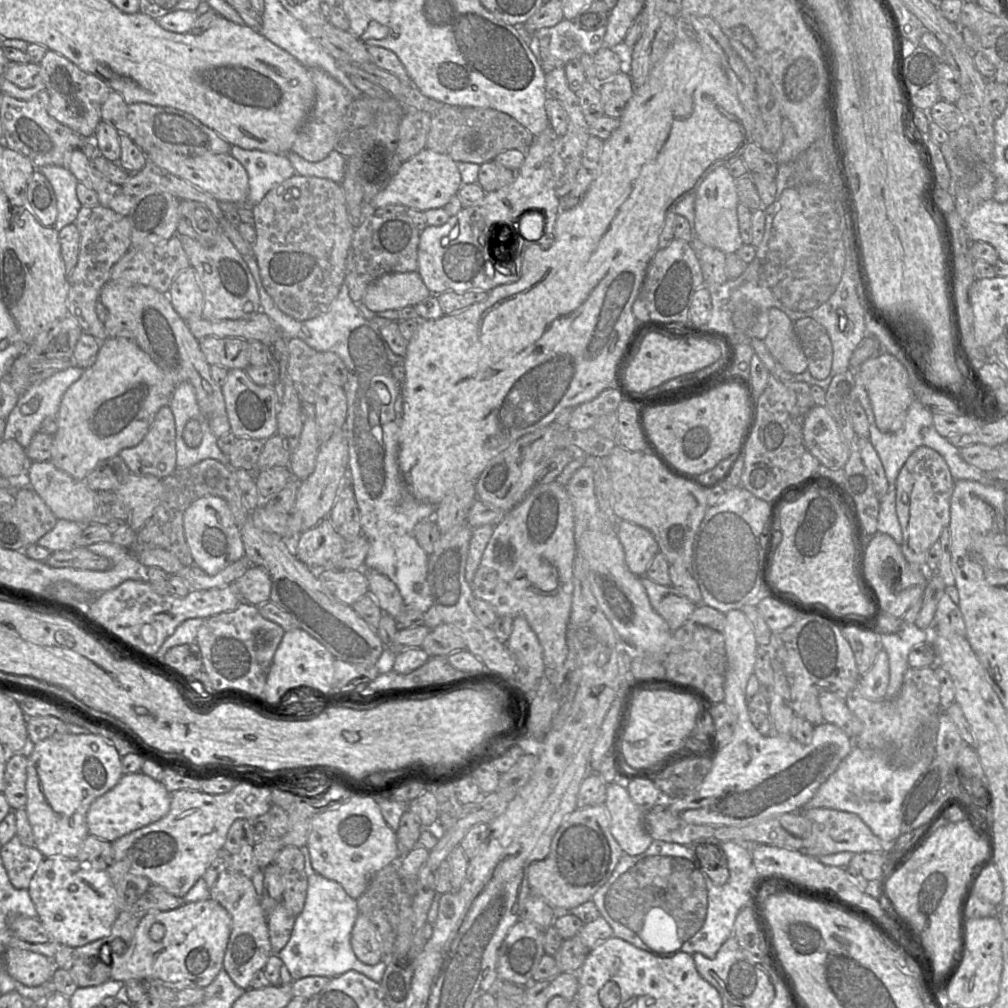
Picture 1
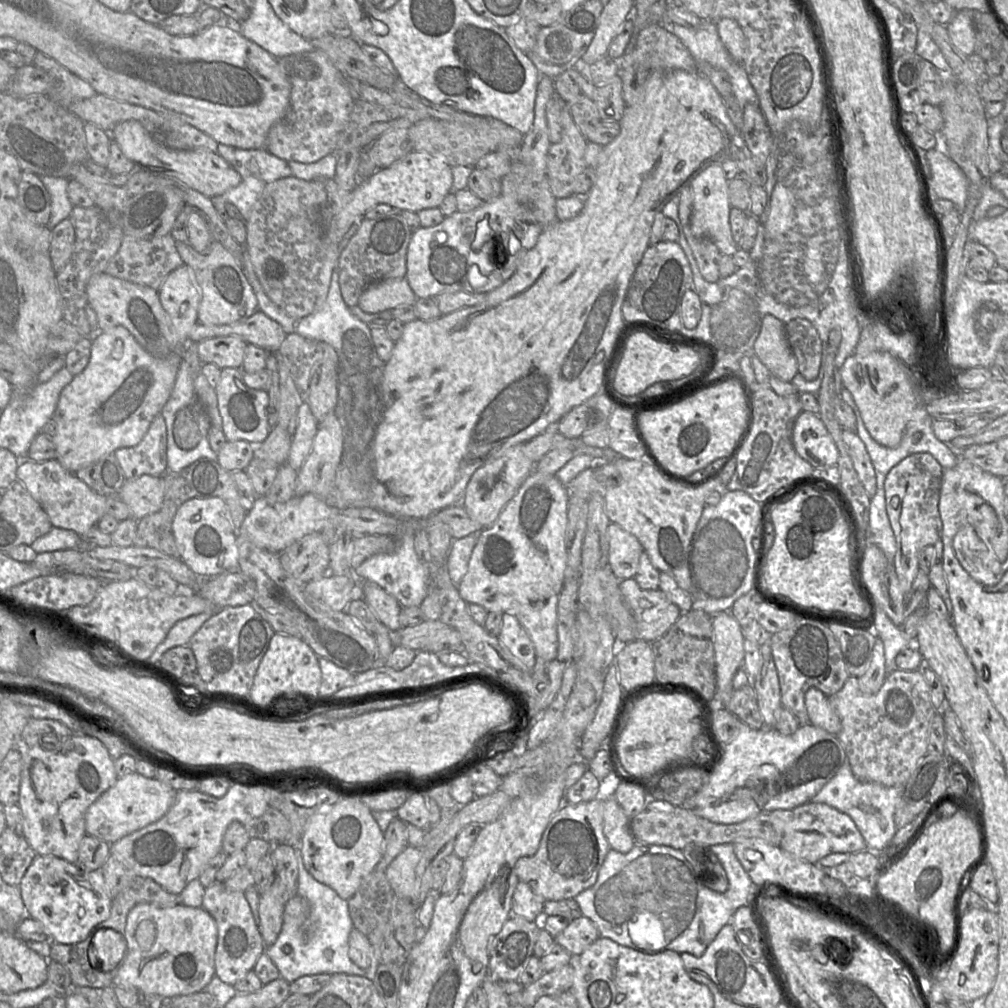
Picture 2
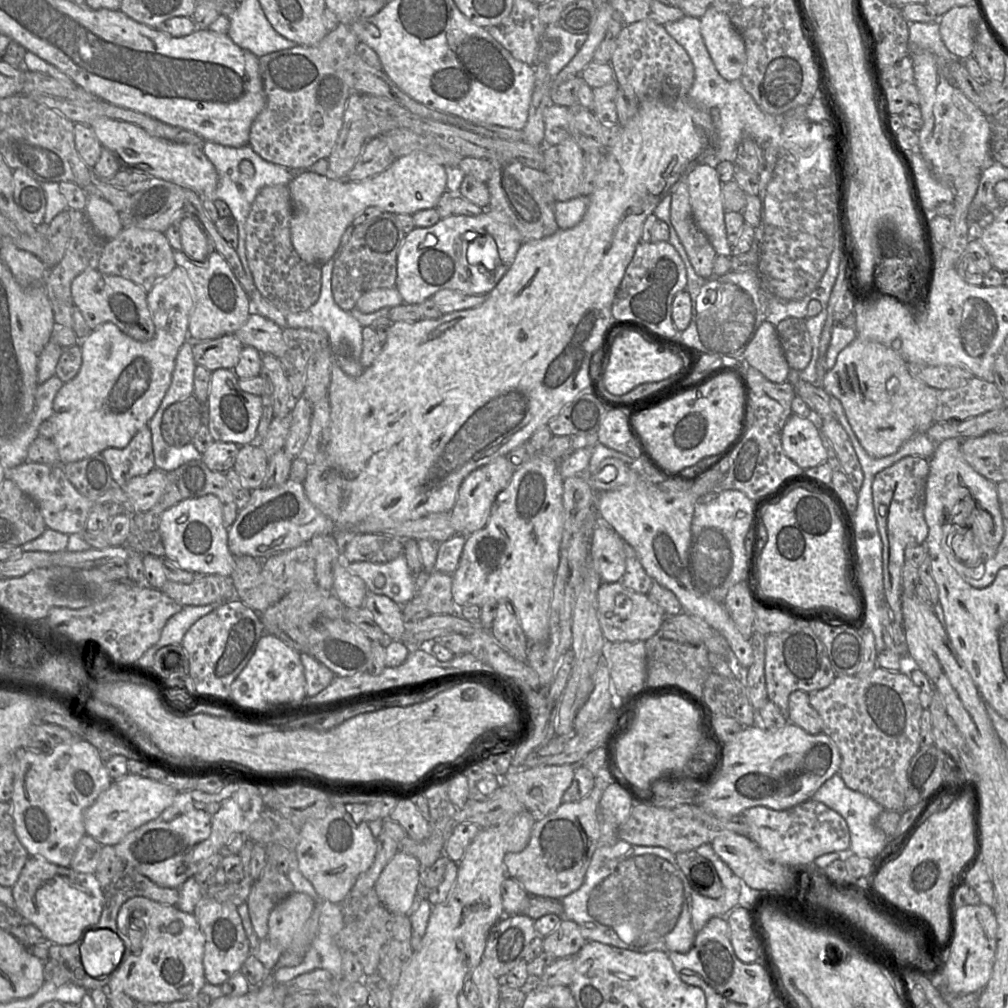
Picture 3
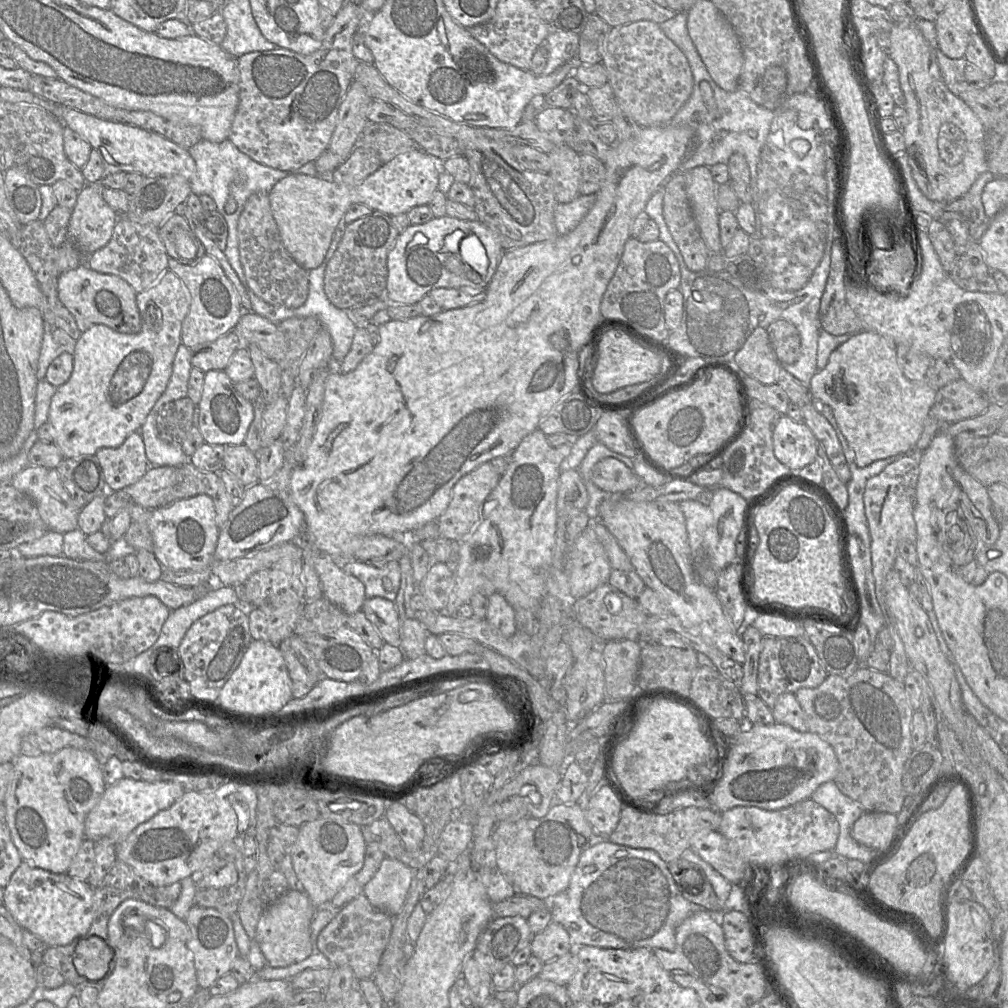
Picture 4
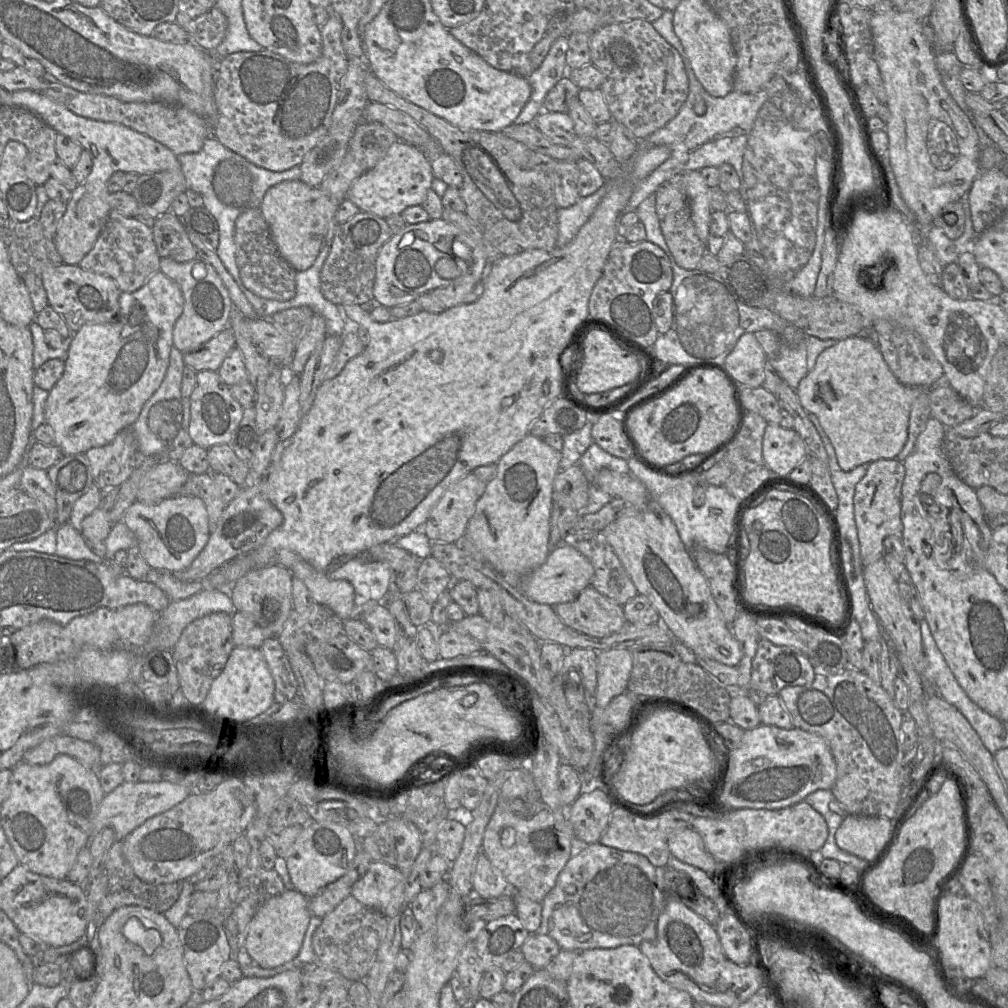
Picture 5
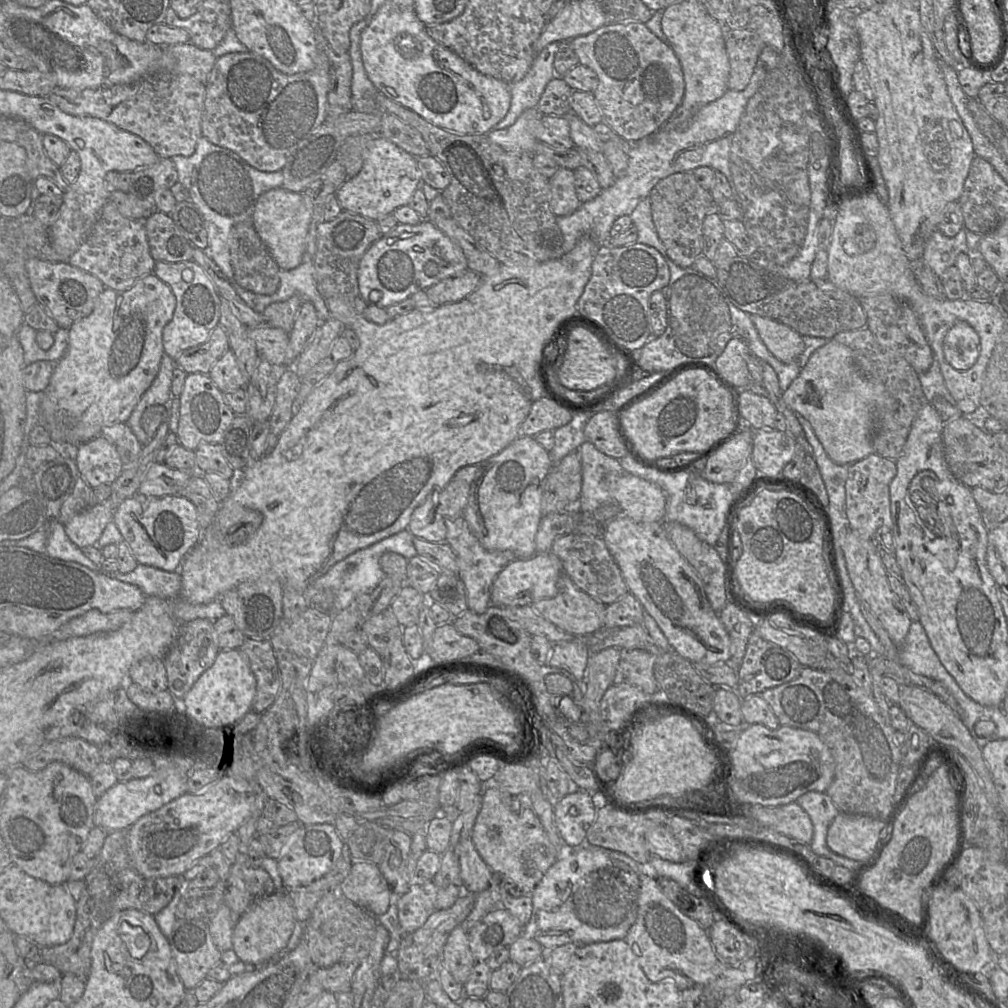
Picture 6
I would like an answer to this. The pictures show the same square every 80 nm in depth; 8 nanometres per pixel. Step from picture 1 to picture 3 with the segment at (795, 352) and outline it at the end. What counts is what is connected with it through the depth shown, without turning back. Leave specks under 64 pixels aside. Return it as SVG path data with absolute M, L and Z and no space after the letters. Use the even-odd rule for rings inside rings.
M763 322L748 344L742 361L774 383L788 381L791 368L785 357L776 326Z

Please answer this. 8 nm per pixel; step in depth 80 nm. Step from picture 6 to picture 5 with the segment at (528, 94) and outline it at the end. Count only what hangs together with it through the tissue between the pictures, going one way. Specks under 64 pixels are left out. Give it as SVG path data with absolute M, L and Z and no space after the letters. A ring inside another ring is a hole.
M559 37L554 41L550 47L542 64L535 69L528 77L527 80L531 86L531 95L526 105L521 110L518 117L515 119L514 124L532 123L535 117L543 111L544 98L550 89L568 73L569 69L566 64L566 52L568 50L568 37Z

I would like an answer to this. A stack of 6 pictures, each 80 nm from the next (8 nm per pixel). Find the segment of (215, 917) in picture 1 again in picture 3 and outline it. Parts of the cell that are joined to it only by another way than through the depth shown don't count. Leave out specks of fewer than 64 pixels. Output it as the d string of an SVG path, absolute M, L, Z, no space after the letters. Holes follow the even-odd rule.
M134 897L128 899L121 906L117 915L117 933L123 940L125 945L125 954L122 962L117 967L117 969L112 973L110 980L106 987L101 989L106 989L106 993L110 992L123 992L126 995L133 998L136 1002L143 1003L170 1003L178 1000L185 1000L194 997L196 994L201 992L202 987L205 985L206 980L204 976L203 968L203 955L204 955L204 944L205 937L199 927L199 924L192 913L186 913L177 908L176 905L164 905L153 900L144 897Z

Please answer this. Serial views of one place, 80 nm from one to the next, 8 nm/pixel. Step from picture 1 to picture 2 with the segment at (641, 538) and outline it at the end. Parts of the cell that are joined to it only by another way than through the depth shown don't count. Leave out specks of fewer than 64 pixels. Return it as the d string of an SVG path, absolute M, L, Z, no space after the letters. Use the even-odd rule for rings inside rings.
M615 523L607 527L607 536L607 560L613 574L620 580L634 578L644 552L641 543Z

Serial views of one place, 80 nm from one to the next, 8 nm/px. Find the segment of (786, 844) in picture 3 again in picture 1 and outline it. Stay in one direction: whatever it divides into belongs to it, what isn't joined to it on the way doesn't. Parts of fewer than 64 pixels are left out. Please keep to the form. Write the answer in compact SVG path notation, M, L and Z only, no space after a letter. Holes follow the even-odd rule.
M829 808L800 809L799 813L811 822L811 833L803 839L801 853L811 857L836 854L839 852L864 853L864 852L883 852L892 853L894 843L882 842L876 837L869 827L855 814L833 810Z

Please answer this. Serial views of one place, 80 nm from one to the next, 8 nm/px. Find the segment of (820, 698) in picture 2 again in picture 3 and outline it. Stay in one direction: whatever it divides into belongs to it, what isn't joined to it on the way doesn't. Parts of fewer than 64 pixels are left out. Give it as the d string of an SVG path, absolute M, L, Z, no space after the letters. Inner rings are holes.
M797 690L790 694L786 717L788 722L811 735L821 733L822 720L817 711L810 705L806 692Z

